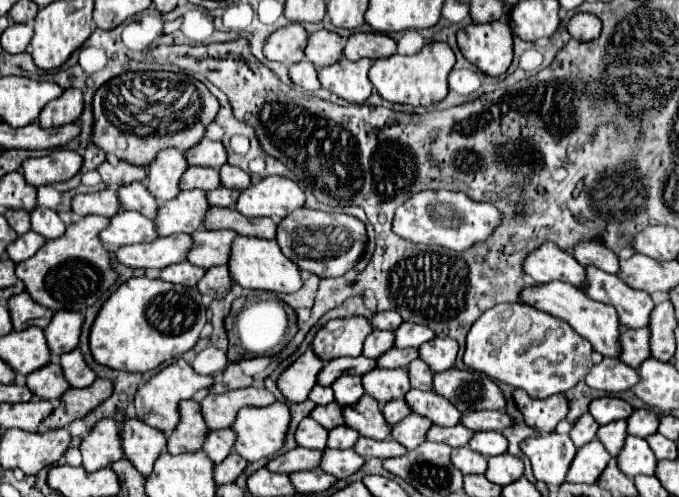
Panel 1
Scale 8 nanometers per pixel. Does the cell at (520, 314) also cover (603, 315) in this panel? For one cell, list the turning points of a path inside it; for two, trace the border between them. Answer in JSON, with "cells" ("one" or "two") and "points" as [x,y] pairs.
{"cells":"two","points":[[522,302],[566,321],[578,335],[590,341],[593,350]]}

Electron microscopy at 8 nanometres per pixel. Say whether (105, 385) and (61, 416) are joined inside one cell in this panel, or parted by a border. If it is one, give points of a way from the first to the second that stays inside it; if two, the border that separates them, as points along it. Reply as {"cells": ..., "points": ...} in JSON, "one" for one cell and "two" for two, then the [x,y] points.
{"cells":"one","points":[[65,418]]}

